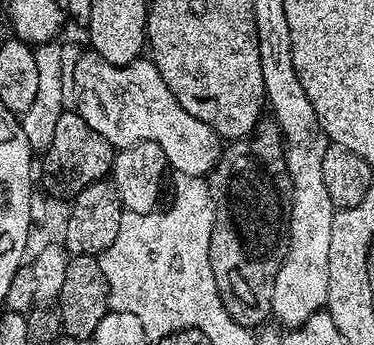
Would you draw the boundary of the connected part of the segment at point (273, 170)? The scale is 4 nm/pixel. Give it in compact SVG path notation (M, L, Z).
M262 117L249 137L230 141L222 149L221 159L209 171L207 181L209 184L209 195L213 201L213 231L211 232L211 244L209 245L209 259L211 260L211 272L215 276L215 284L219 288L219 296L223 300L223 308L227 308L231 320L235 320L239 325L257 328L260 322L270 321L273 313L275 276L279 276L279 268L283 264L286 252L289 250L289 195L291 193L291 187L289 184L287 164L285 163L285 143L281 141L281 130L277 127L272 117Z

